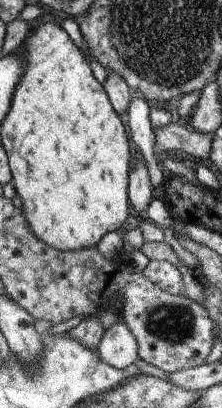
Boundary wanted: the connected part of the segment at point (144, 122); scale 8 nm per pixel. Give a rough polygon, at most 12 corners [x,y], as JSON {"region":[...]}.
{"region":[[132,97],[126,130],[150,171],[153,183],[163,181],[156,167],[150,105]]}

